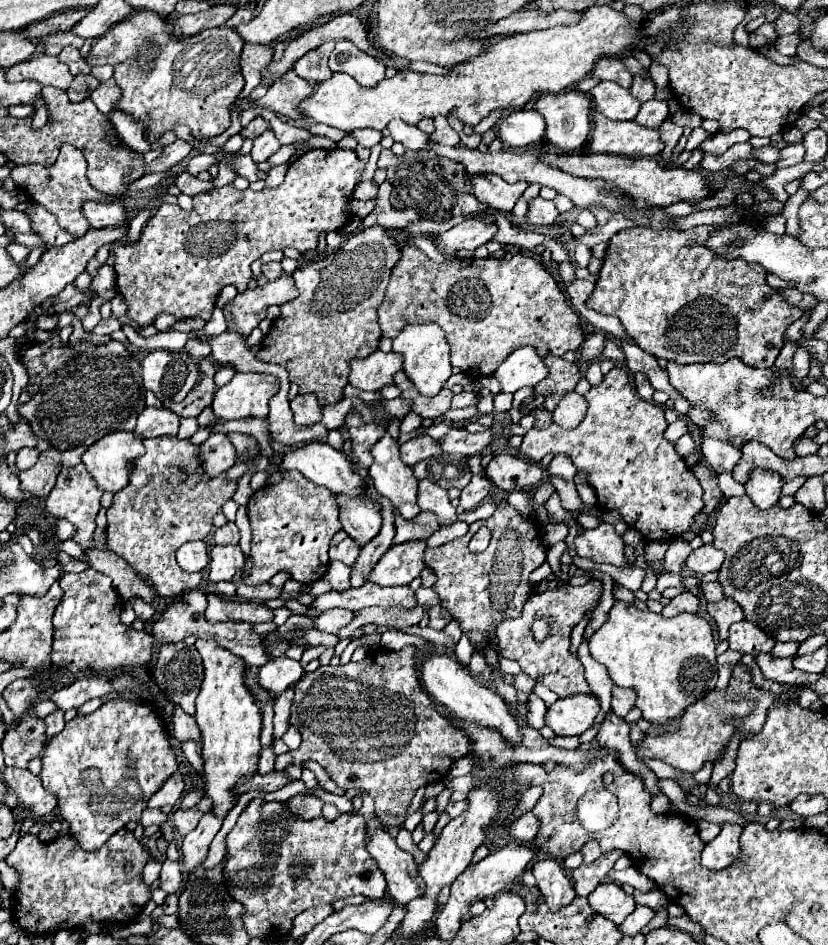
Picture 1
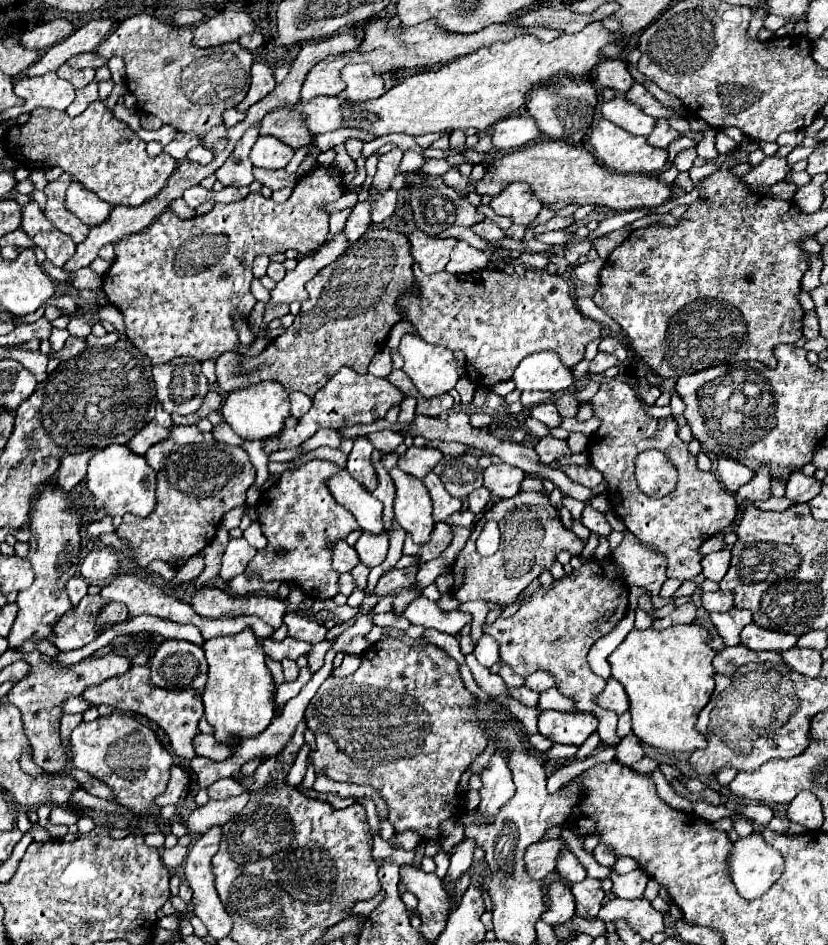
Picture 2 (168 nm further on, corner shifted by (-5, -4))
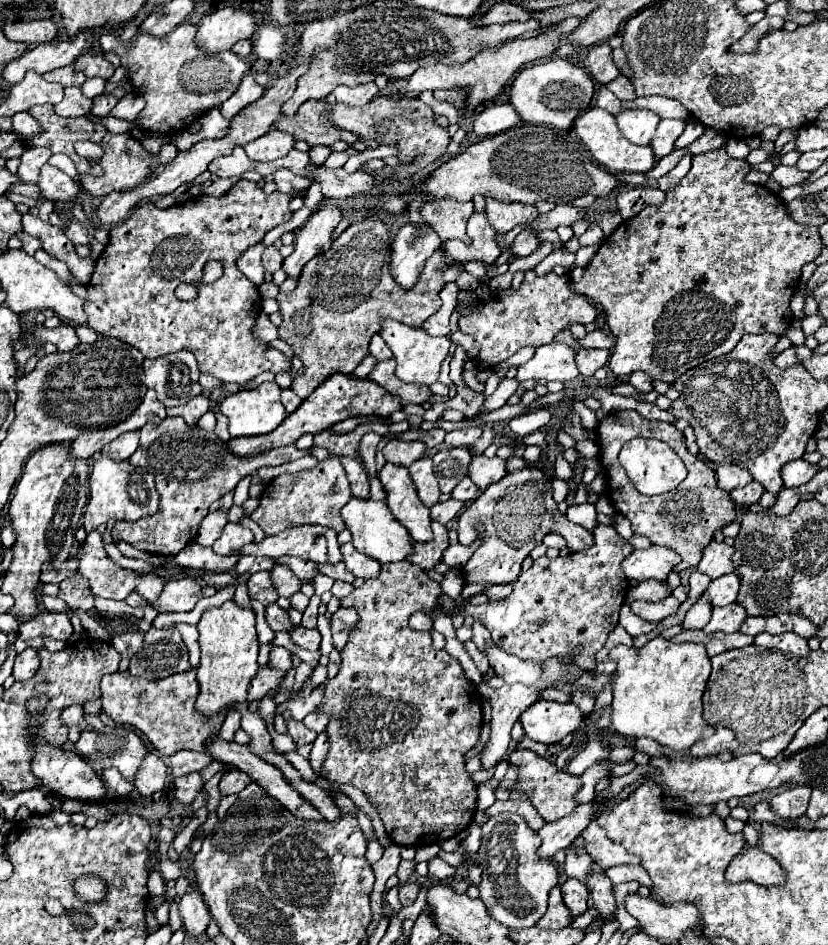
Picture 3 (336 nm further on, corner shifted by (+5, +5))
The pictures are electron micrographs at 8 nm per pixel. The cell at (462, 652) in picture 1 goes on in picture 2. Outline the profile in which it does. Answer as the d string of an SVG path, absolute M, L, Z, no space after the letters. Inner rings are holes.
M483 600L470 601L463 603L458 608L459 611L472 614L471 637L475 642L483 635L482 625L484 624L487 614L490 610L489 603Z

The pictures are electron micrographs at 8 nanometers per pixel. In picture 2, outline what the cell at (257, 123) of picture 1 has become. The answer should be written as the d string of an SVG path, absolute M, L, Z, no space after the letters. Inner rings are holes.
M277 108L277 110L269 112L263 118L259 132L263 136L267 136L267 134L275 136L295 150L301 148L301 146L313 144L313 134L305 126L305 114L289 112L285 108Z

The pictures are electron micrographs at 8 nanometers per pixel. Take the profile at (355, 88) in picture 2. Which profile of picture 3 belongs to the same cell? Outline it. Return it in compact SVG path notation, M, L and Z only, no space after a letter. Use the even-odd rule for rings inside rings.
M373 81L369 83L361 83L357 87L337 87L331 93L331 99L339 101L339 103L347 103L347 105L365 105L369 103L375 95L379 93L377 85Z

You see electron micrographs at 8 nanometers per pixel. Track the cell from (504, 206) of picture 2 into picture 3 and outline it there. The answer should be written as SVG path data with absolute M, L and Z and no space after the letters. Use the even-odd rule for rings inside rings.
M485 197L485 211L487 211L489 223L495 227L497 233L507 233L515 225L531 223L539 215L535 205L503 203L503 201L495 201L493 197Z

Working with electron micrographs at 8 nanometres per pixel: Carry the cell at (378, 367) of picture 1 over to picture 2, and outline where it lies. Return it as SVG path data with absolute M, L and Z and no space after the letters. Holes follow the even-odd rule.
M341 368L329 382L323 386L315 398L311 410L297 420L297 426L283 430L277 434L277 438L269 440L263 444L265 454L283 450L283 448L293 448L301 446L305 440L309 440L317 430L321 428L341 428L341 426L355 426L355 424L371 424L379 418L385 418L391 406L399 406L403 400L403 394L389 384L385 378L377 378L371 374L357 374L351 368Z

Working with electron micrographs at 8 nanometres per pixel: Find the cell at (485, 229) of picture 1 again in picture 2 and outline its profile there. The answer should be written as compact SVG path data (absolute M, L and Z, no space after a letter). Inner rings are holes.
M421 230L411 232L409 236L411 244L411 256L413 262L425 272L425 274L435 274L445 270L449 262L449 252L455 248L457 238L437 238L437 236L427 236Z

